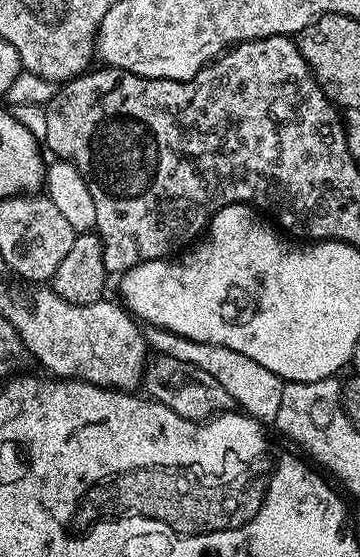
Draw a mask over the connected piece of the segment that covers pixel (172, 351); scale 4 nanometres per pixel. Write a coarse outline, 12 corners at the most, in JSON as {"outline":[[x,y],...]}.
{"outline":[[156,327],[154,354],[207,371],[233,402],[276,422],[285,382],[231,351]]}

